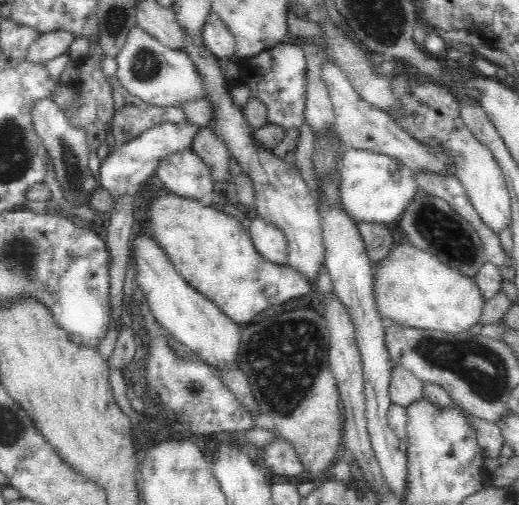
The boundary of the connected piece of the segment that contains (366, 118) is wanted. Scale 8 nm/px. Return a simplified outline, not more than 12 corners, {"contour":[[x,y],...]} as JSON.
{"contour":[[326,60],[337,134],[371,150],[449,175],[440,159],[388,113],[360,99],[346,75]]}

